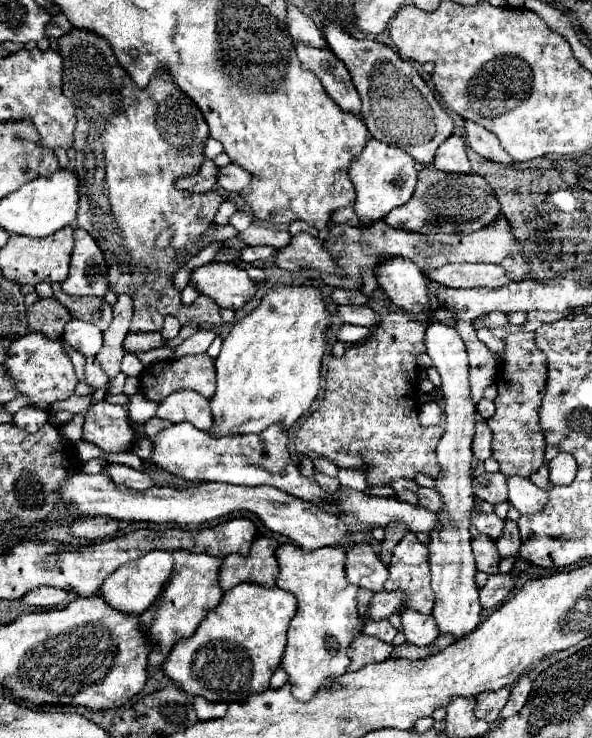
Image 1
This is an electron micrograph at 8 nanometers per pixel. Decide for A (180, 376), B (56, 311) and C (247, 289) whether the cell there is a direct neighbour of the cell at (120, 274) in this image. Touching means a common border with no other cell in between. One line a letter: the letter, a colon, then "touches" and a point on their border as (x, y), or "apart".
A: apart
B: apart
C: touches (211, 300)

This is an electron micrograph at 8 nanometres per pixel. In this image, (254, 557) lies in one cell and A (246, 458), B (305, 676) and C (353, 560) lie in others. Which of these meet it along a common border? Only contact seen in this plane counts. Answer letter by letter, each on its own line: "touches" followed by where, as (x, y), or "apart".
A: apart
B: touches (277, 565)
C: apart

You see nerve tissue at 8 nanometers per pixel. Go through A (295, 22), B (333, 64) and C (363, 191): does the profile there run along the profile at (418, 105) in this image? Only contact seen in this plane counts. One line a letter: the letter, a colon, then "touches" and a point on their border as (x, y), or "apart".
A: touches (324, 38)
B: touches (349, 75)
C: touches (400, 148)

